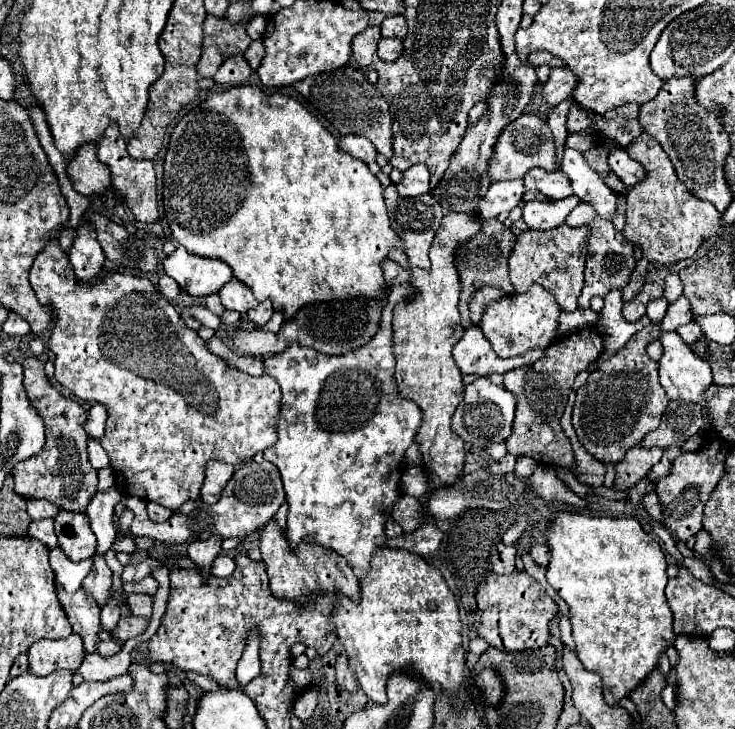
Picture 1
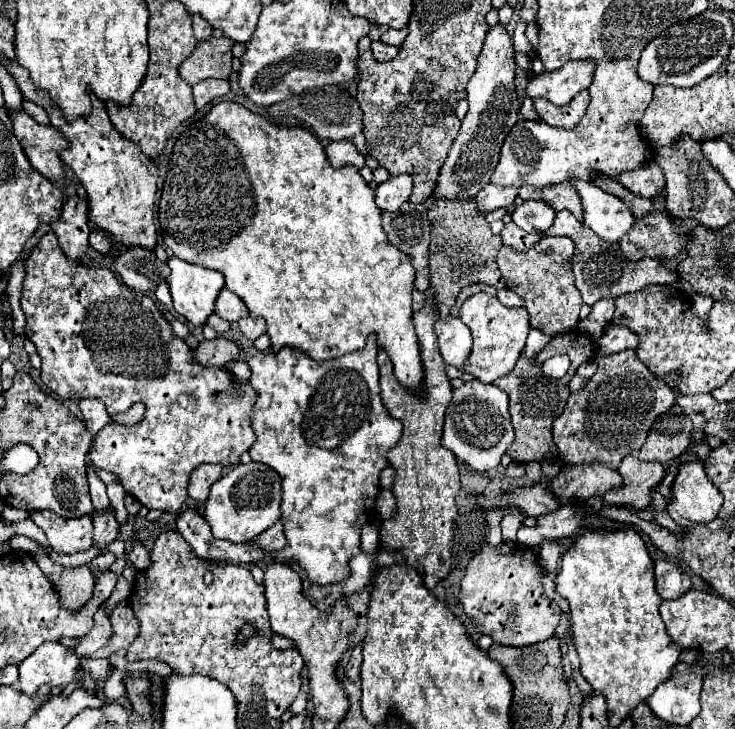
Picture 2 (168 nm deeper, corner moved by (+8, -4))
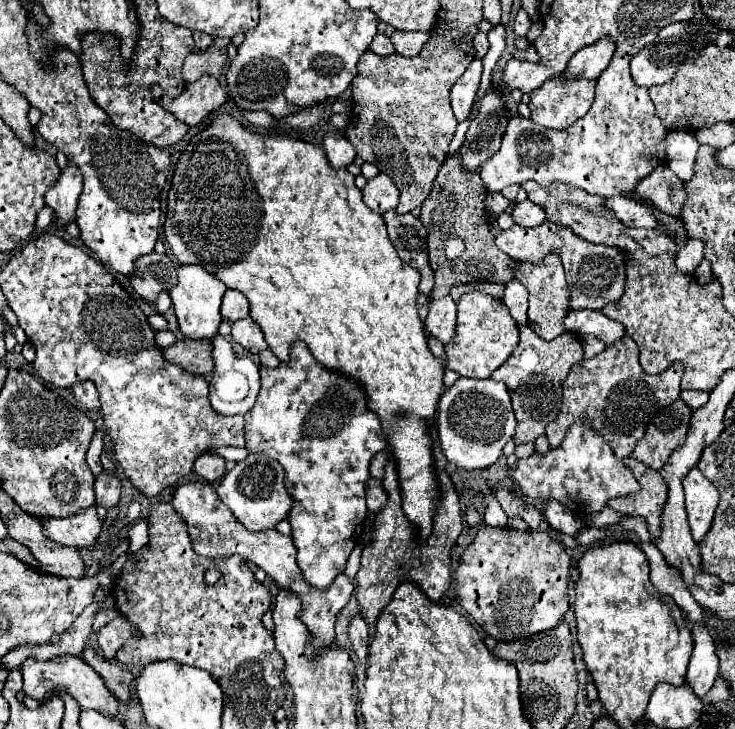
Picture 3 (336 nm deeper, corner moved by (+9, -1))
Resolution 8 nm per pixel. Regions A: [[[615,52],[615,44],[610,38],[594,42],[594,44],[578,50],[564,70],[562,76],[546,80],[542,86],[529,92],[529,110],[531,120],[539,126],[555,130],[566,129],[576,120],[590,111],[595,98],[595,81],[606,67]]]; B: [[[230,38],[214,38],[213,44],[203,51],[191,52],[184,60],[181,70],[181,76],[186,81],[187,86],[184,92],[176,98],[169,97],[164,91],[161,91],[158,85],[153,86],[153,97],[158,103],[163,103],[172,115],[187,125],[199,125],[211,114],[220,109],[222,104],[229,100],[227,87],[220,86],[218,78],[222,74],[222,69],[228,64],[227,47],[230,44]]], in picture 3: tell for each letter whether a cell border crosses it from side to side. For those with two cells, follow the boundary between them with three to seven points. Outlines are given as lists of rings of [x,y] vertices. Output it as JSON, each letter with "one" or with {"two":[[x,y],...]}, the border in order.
{"A":{"two":[[561,76],[571,80],[576,78],[595,80]]},"B":{"two":[[216,79],[212,75],[204,74],[198,79],[187,83]]}}

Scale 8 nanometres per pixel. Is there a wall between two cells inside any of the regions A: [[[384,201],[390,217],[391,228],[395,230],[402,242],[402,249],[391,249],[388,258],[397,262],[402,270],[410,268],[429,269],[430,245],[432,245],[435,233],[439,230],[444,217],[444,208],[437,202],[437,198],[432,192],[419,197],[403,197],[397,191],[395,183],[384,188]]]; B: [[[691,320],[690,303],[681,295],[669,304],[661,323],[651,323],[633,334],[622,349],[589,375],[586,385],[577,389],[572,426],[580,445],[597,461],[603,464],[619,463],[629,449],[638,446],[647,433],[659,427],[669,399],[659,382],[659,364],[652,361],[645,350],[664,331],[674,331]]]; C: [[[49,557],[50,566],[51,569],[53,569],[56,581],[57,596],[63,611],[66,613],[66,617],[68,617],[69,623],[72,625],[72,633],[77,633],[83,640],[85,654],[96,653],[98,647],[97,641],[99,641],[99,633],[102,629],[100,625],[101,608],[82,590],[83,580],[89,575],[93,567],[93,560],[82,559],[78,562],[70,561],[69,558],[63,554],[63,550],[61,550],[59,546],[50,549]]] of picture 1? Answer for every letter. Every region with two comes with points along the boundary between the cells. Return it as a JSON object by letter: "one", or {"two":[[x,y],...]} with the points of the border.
{"A":"one","B":"one","C":{"two":[[56,584],[59,583],[68,593],[81,590]]}}

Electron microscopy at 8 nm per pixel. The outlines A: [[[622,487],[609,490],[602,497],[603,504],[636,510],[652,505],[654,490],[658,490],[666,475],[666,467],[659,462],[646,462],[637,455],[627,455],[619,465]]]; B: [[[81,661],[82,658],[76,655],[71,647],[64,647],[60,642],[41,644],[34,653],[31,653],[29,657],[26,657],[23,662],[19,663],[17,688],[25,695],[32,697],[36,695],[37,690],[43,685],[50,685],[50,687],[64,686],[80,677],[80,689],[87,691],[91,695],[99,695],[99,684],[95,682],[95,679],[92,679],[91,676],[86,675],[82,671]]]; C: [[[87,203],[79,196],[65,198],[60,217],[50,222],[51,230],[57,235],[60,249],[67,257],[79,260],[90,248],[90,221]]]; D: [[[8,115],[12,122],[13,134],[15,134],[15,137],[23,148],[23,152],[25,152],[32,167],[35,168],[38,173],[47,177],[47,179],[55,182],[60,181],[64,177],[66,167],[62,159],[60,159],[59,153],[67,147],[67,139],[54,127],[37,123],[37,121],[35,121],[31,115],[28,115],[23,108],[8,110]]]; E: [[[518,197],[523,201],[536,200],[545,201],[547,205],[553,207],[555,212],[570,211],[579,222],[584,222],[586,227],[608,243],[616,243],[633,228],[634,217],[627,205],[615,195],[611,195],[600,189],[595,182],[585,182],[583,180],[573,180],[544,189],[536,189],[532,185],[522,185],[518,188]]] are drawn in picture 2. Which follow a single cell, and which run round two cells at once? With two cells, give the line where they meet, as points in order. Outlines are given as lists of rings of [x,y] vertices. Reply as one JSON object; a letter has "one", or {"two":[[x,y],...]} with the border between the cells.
{"A":"one","B":"one","C":"one","D":"one","E":{"two":[[570,181],[570,184],[580,197],[584,221]]}}

